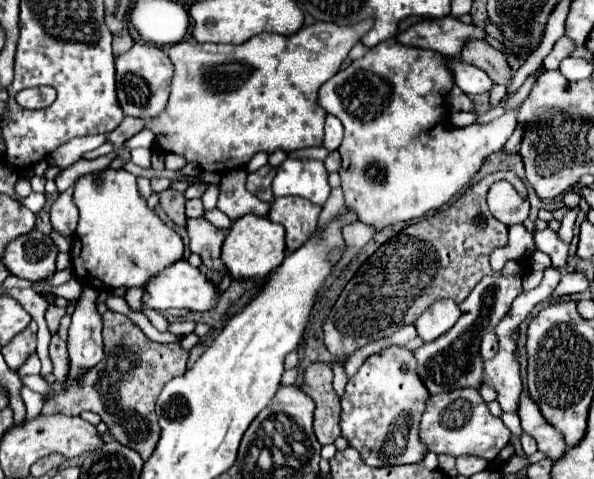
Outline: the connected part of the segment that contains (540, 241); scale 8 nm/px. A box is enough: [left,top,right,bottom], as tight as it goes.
[535,229,569,269]

